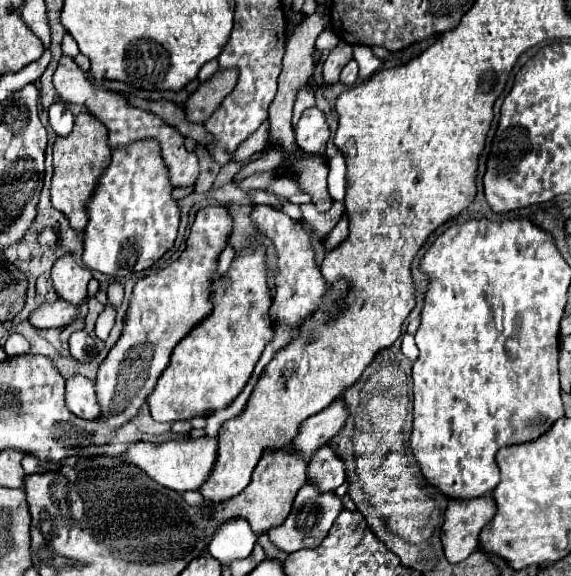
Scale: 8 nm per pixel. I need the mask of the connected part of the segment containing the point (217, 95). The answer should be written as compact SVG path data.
M237 68L217 70L207 82L203 82L197 92L193 92L185 104L187 118L191 122L203 124L219 106L219 102L233 90L237 84Z

